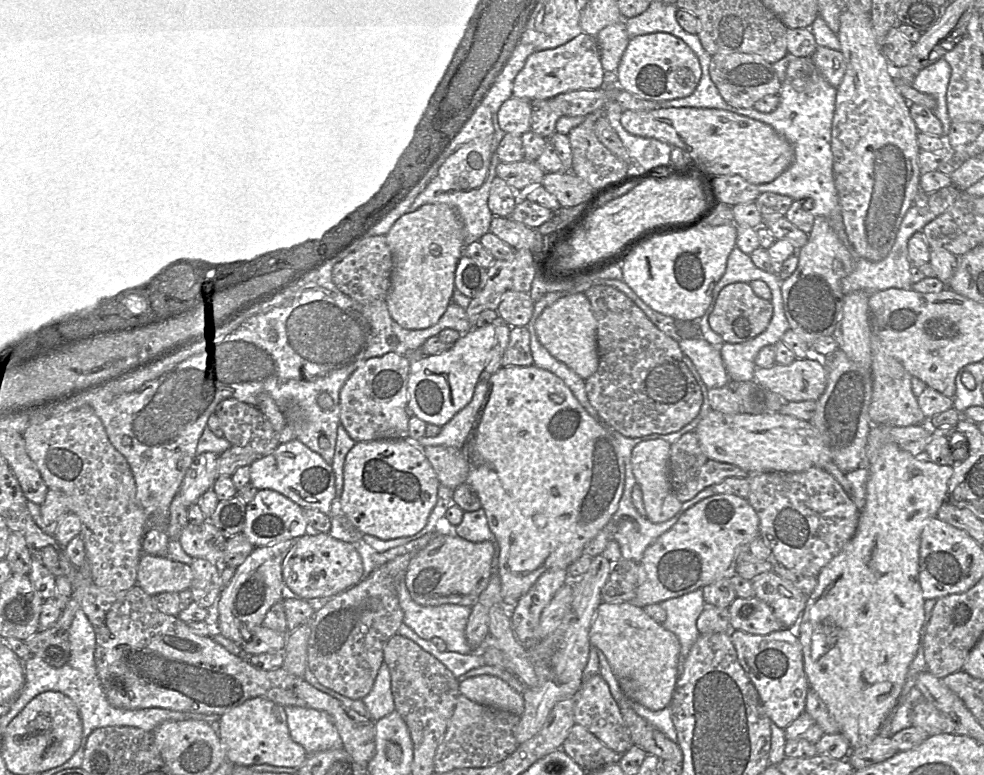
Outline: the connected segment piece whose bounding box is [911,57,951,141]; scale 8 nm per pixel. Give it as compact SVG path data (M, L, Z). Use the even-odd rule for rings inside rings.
M941 57L931 65L921 69L911 84L917 91L929 94L935 98L936 107L933 109L933 113L942 124L944 141L951 124L946 102L950 73L951 69L949 64Z

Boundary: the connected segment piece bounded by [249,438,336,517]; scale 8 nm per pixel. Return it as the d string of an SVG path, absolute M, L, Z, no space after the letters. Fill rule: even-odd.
M298 439L279 443L273 452L260 456L249 467L250 483L257 490L274 490L301 508L318 510L330 517L331 504L336 497L332 465Z

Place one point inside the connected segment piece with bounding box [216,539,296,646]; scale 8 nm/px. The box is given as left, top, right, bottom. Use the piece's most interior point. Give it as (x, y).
(257, 584)

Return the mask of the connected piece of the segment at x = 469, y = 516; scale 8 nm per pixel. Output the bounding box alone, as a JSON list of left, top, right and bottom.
[454,507,500,569]

